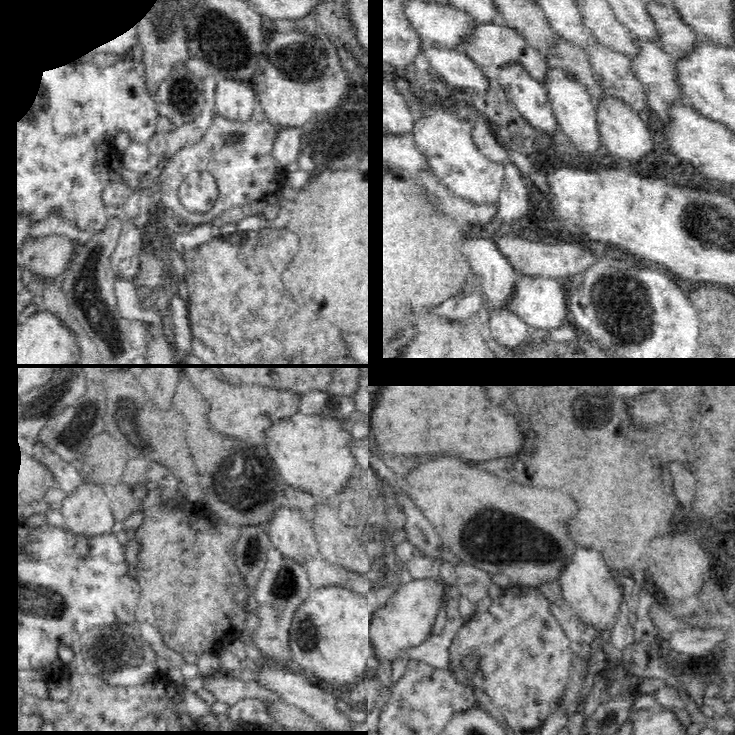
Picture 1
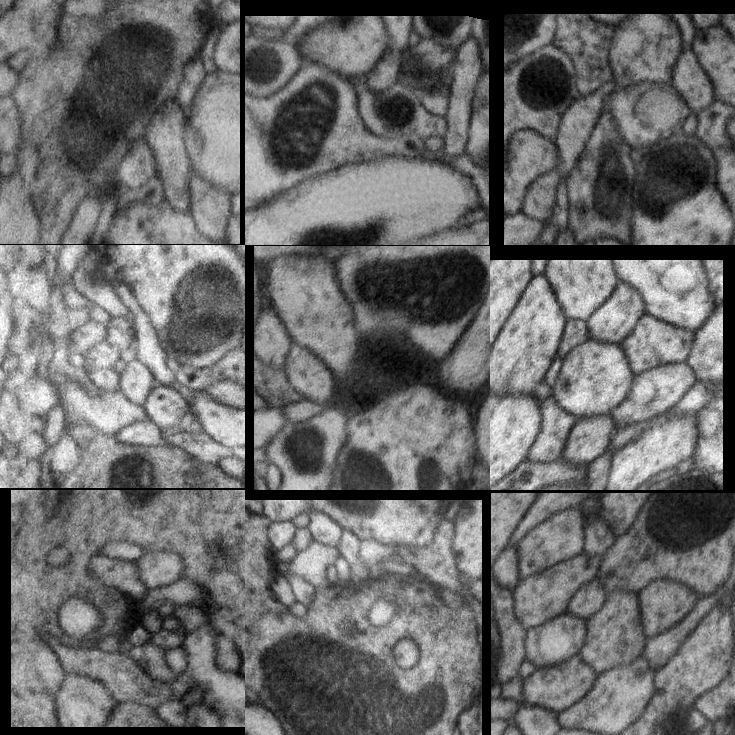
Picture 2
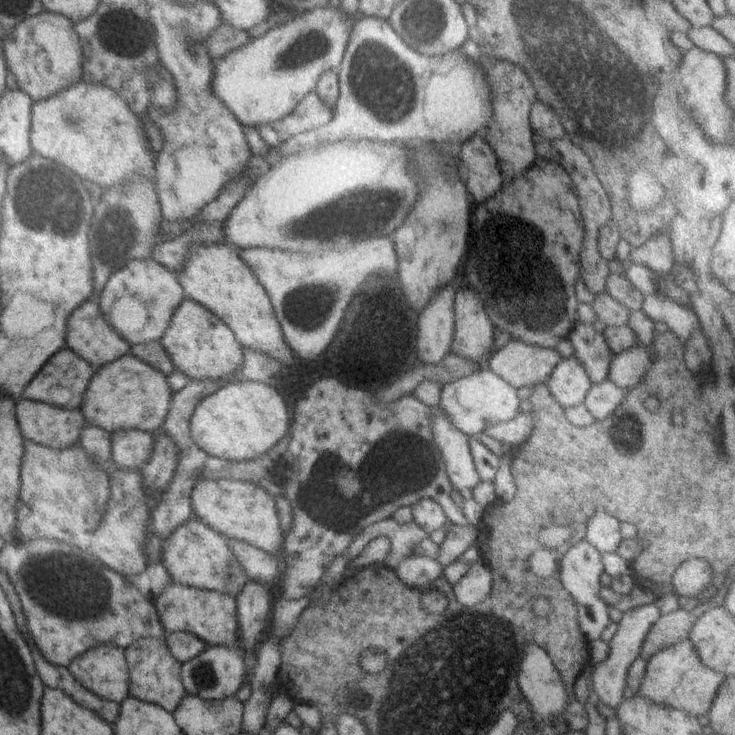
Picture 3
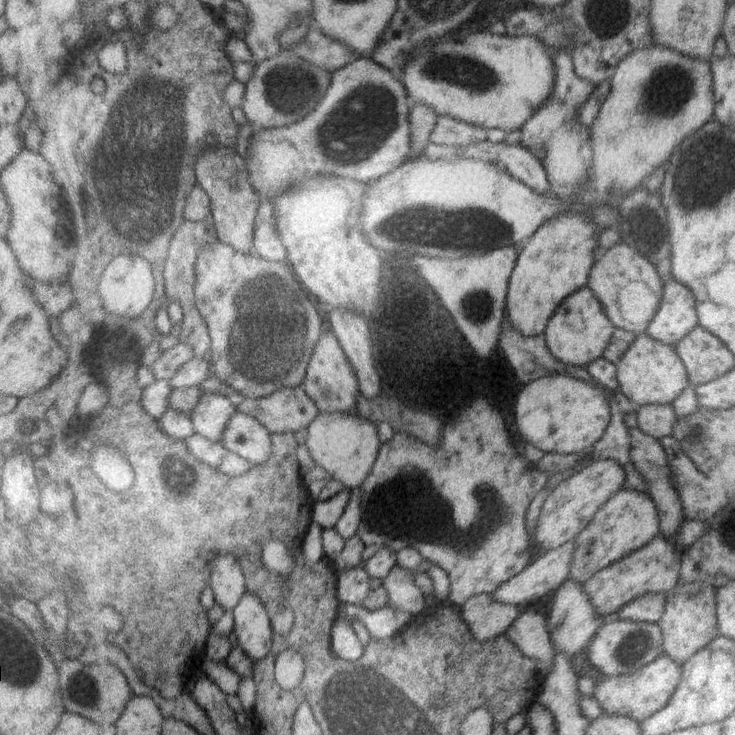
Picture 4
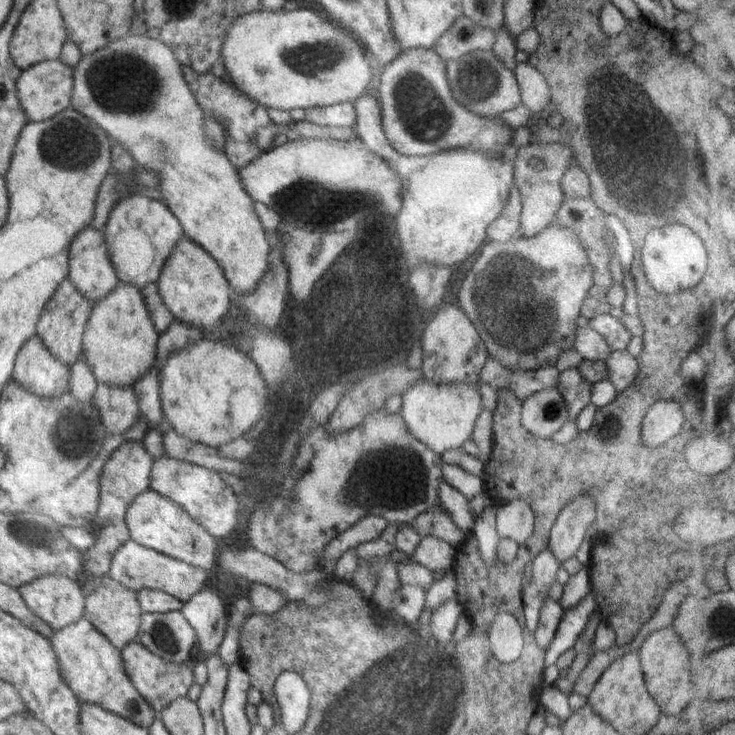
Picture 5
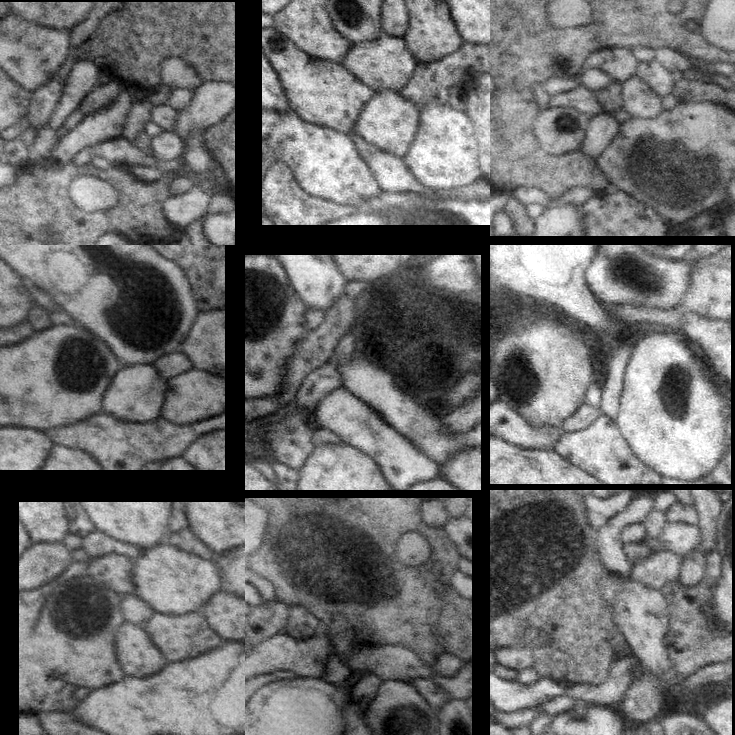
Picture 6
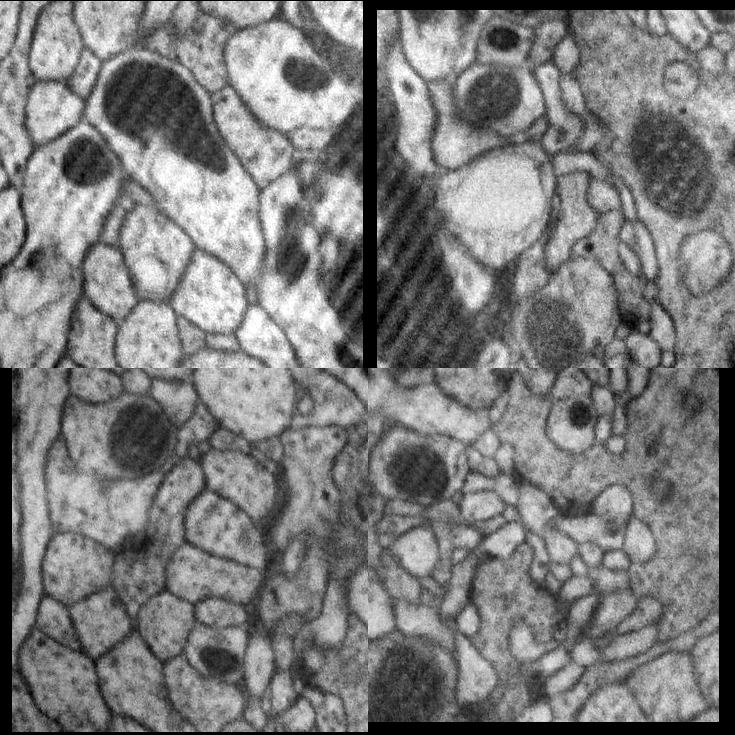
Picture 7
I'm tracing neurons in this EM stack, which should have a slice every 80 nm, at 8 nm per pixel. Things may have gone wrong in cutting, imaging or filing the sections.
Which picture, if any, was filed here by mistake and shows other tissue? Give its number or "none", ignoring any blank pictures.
1

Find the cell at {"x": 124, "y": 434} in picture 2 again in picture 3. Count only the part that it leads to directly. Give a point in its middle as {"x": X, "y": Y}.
{"x": 603, "y": 397}

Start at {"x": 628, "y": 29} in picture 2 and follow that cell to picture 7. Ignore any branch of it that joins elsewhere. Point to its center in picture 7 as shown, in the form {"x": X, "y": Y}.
{"x": 108, "y": 12}

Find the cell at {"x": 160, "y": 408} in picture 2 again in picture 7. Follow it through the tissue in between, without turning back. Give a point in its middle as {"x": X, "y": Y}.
{"x": 569, "y": 425}

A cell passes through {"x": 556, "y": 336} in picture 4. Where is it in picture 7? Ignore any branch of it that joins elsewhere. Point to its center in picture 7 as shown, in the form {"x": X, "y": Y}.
{"x": 208, "y": 295}

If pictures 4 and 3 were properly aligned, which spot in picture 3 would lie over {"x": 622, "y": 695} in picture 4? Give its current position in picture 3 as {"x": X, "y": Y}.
{"x": 222, "y": 720}

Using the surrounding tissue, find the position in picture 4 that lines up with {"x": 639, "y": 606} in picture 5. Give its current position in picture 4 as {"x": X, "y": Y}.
{"x": 156, "y": 662}

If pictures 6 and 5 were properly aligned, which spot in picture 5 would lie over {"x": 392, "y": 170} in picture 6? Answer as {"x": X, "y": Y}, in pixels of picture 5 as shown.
{"x": 3, "y": 592}

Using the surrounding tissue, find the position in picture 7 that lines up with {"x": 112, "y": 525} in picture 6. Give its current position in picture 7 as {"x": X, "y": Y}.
{"x": 224, "y": 411}

